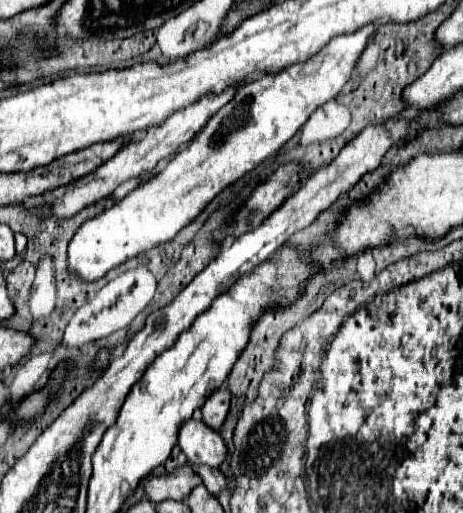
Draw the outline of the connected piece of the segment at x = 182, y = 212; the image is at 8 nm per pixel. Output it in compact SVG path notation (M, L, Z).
M365 25L355 33L337 35L307 63L295 63L295 67L287 67L279 75L265 75L243 83L233 101L213 115L205 129L187 147L179 149L163 171L81 225L69 243L71 273L83 281L97 281L109 269L137 257L141 251L173 239L215 195L255 169L263 159L275 155L317 107L341 93L373 33L375 27Z

